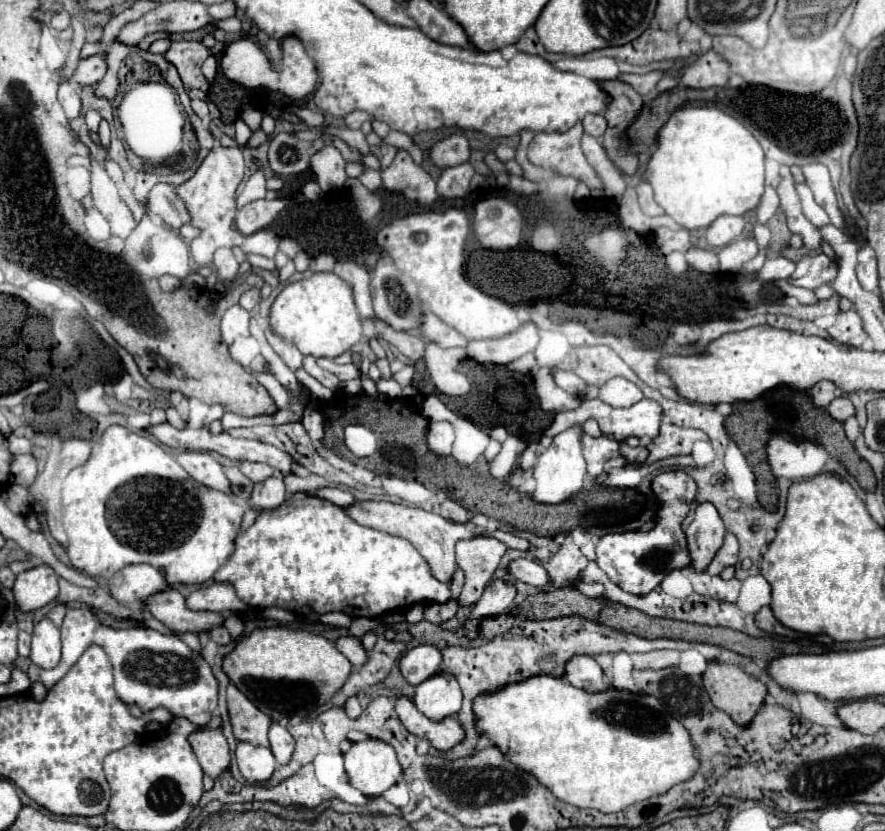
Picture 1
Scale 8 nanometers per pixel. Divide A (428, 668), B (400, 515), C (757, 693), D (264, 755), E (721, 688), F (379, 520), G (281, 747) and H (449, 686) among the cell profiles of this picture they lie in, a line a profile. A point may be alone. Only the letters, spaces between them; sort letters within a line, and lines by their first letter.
A
B F
C E
D
G
H

